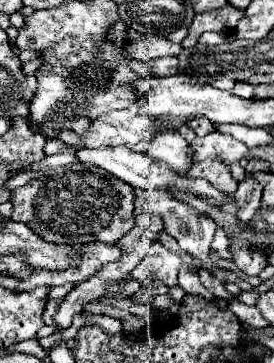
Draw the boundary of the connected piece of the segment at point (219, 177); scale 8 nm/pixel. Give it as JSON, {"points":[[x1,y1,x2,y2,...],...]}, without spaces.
{"points":[[207,158,199,164,195,164,187,176,195,176,195,178,207,178,215,188,219,188,225,194,233,194,237,190,237,180,231,174,231,166,223,164,223,160,219,158]]}

